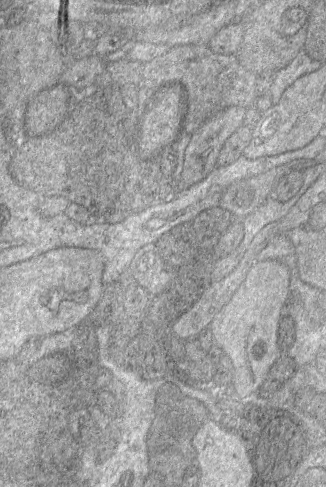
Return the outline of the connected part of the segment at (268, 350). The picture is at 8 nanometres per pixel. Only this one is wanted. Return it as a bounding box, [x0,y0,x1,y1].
[210,260,291,400]

